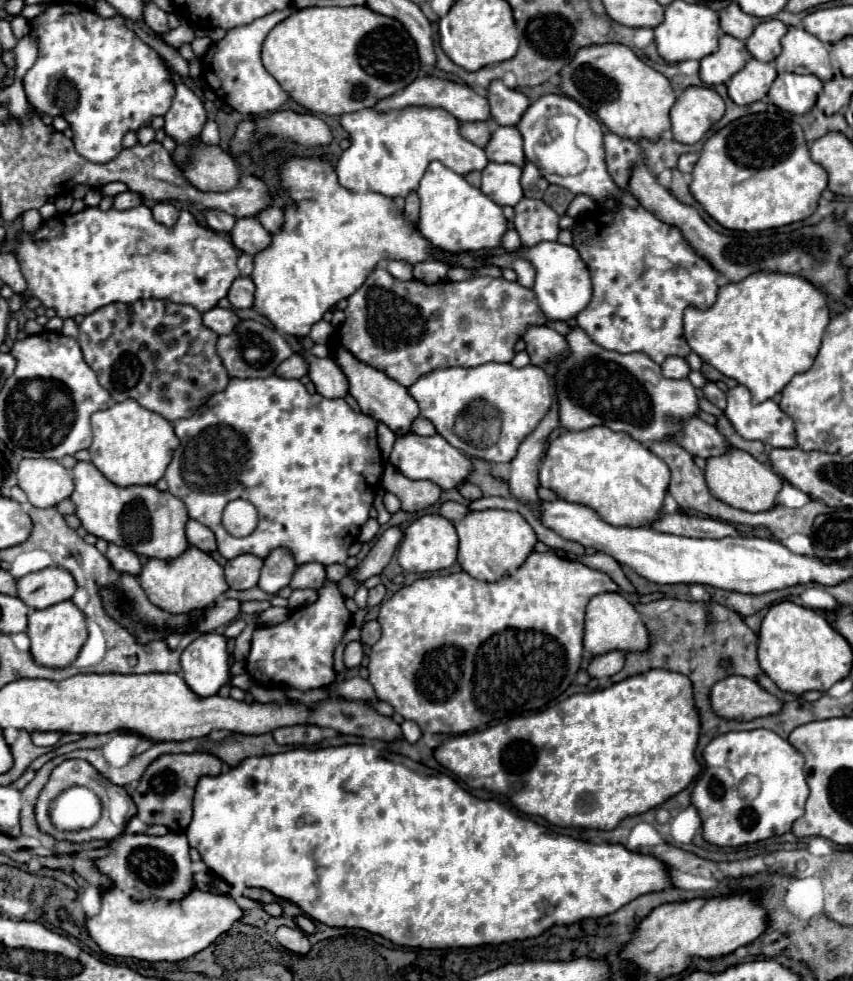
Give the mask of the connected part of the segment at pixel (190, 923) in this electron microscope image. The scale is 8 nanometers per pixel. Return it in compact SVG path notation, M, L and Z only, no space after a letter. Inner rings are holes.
M117 887L101 889L99 895L101 911L93 917L87 917L87 929L101 951L113 957L181 961L209 947L221 933L231 929L233 923L243 917L243 909L231 895L201 889L193 889L185 899L173 903L165 899L135 901Z

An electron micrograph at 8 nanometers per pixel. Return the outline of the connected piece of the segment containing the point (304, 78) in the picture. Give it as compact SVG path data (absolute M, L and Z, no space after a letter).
M307 7L271 29L263 43L263 65L299 105L315 113L343 115L375 107L377 101L407 87L417 79L421 61L415 41L397 19L379 15L367 7Z

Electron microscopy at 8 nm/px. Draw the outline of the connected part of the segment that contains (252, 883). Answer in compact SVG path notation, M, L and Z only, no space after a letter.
M341 745L341 747L319 747L319 749L305 749L305 747L297 747L297 749L291 749L291 751L285 751L285 753L275 753L275 755L261 755L261 757L247 757L243 759L237 767L231 767L227 773L221 773L217 777L201 777L199 783L197 783L197 789L195 789L195 801L193 801L193 821L191 825L187 827L187 839L189 839L189 845L195 847L199 853L201 853L201 859L205 861L205 865L211 869L213 875L225 879L229 885L233 888L236 894L242 895L242 891L246 887L255 887L267 889L271 891L273 895L281 897L281 899L287 899L287 901L293 901L297 903L305 915L309 915L311 919L315 921L321 921L329 927L359 927L359 929L365 929L369 933L377 933L397 945L403 945L403 947L421 947L421 949L445 949L445 947L477 947L477 945L485 945L485 943L491 943L491 945L499 945L499 943L509 943L509 941L517 941L517 939L527 939L529 937L539 937L541 933L545 933L549 927L553 925L569 925L569 923L577 923L581 919L587 919L587 917L603 917L603 915L609 915L609 913L615 913L617 909L621 909L623 905L627 905L629 901L645 895L645 893L651 893L651 891L663 891L667 887L671 887L671 879L669 879L669 871L667 867L651 857L651 855L641 855L641 853L635 853L635 851L629 851L625 849L623 845L613 845L613 843L599 843L599 845L593 845L593 843L587 843L587 841L581 841L581 839L573 839L573 837L567 837L567 835L559 835L547 827L541 827L537 825L535 821L531 819L523 819L519 817L515 811L511 811L507 805L503 805L501 801L497 799L479 799L475 795L471 795L469 791L465 791L463 787L459 787L455 783L453 777L449 775L443 775L439 771L433 771L405 755L399 755L399 753L391 753L391 759L389 757L383 757L379 753L379 749L371 747L371 745Z

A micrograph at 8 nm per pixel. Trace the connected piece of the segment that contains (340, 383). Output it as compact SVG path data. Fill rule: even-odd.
M287 337L287 343L293 347L295 353L303 355L303 359L309 365L309 379L313 381L313 385L317 387L317 393L323 397L343 397L349 391L349 383L343 375L343 371L327 357L327 359L319 359L315 357L309 349L305 349L301 345L301 337Z

